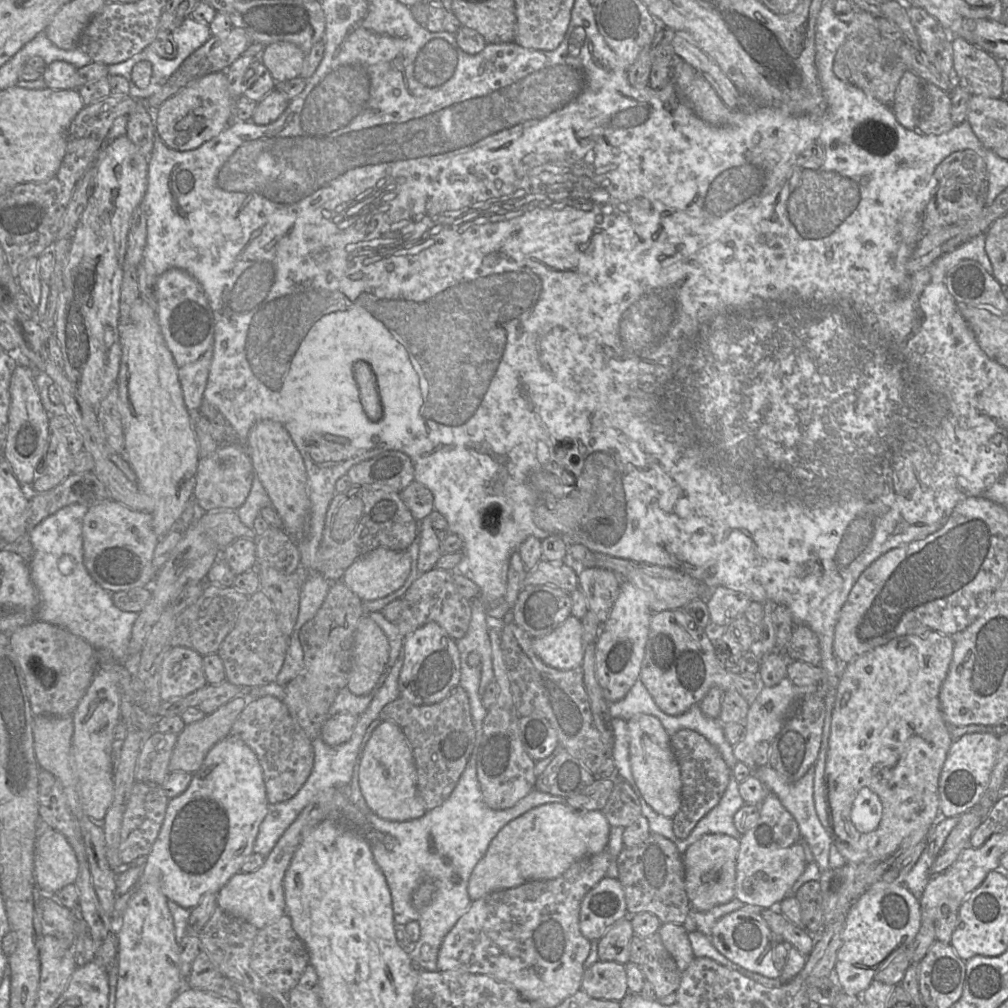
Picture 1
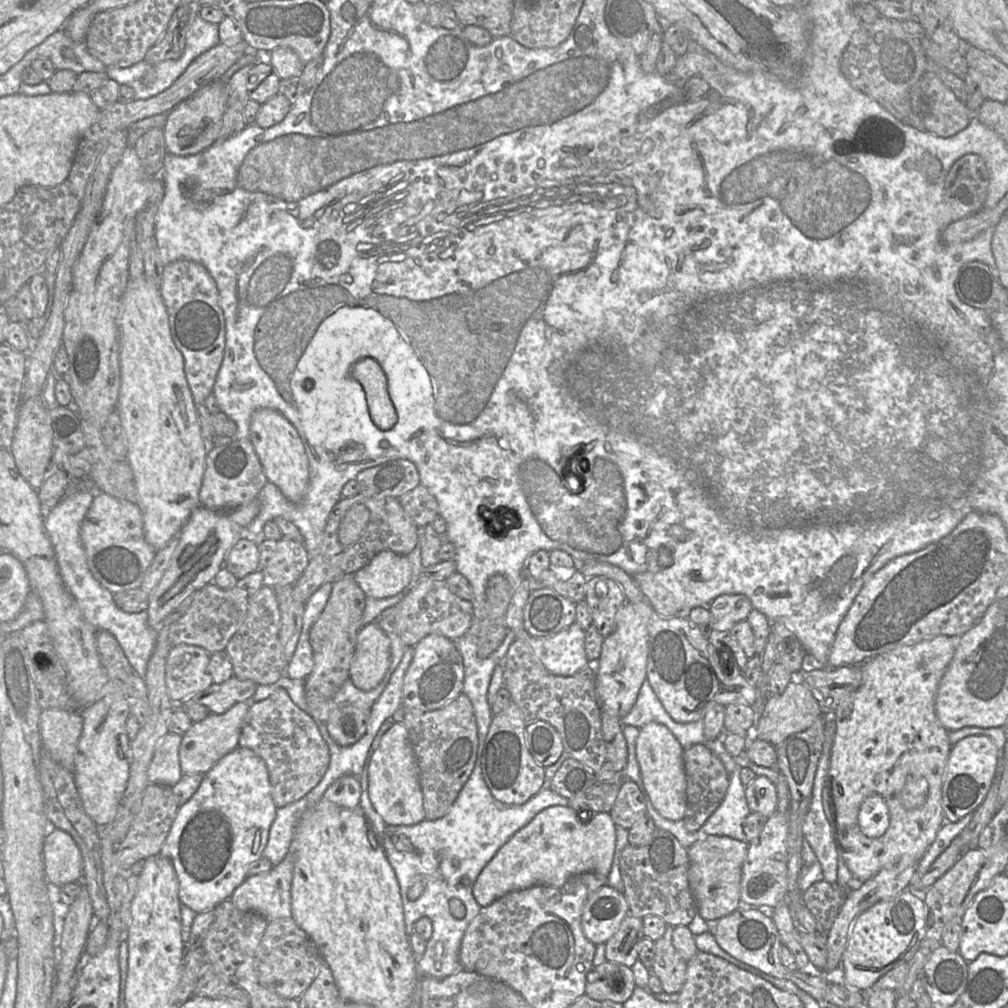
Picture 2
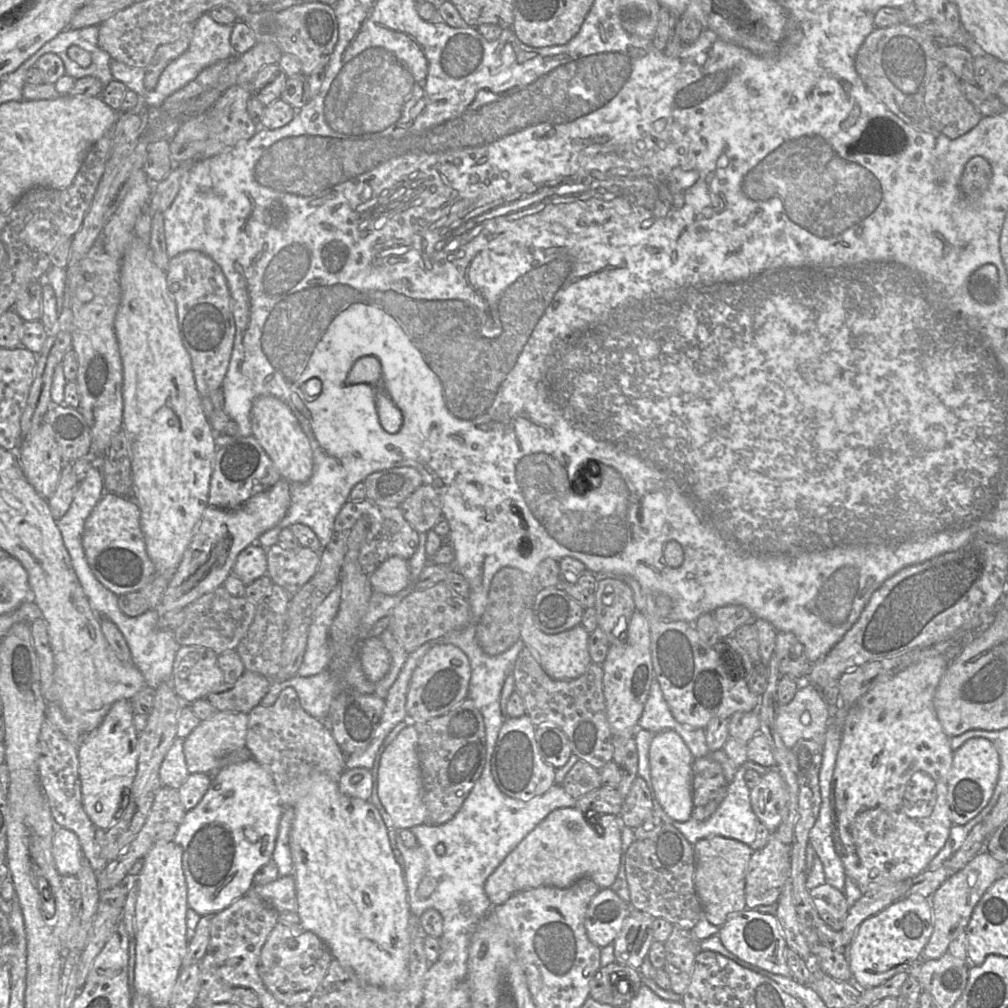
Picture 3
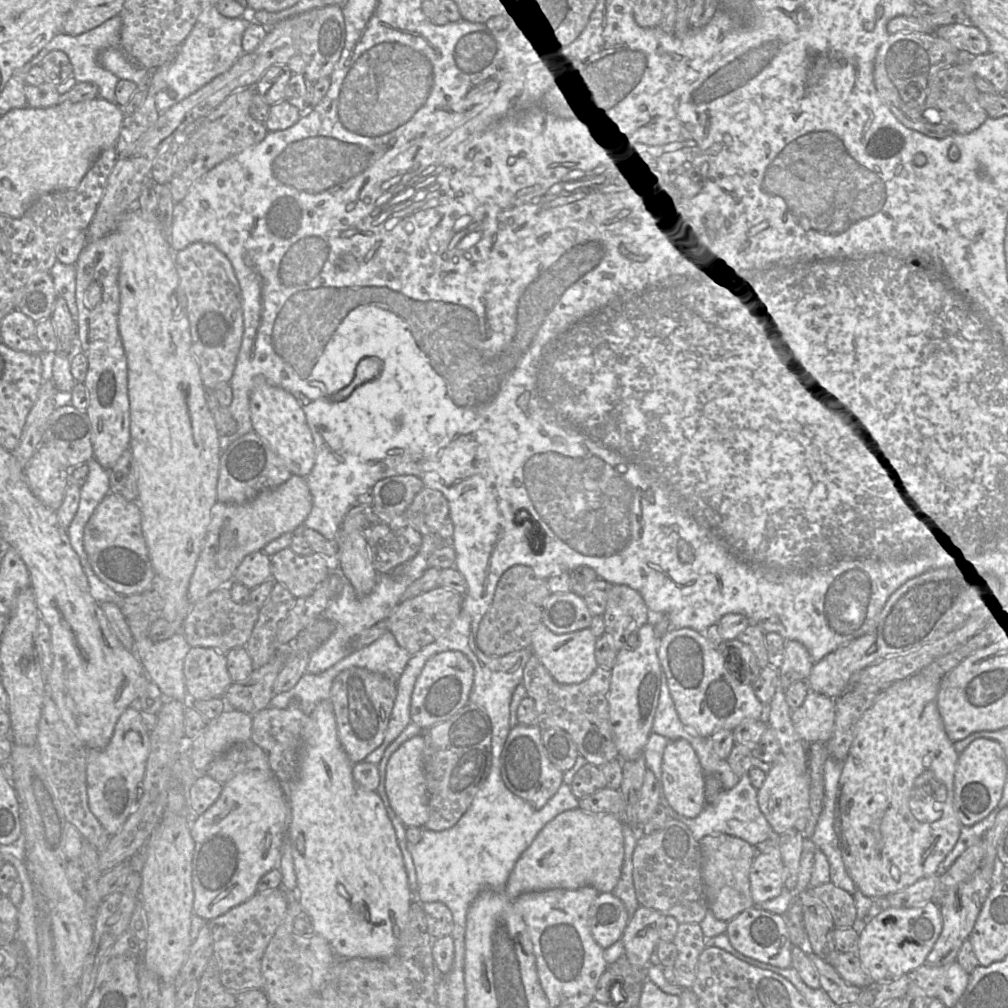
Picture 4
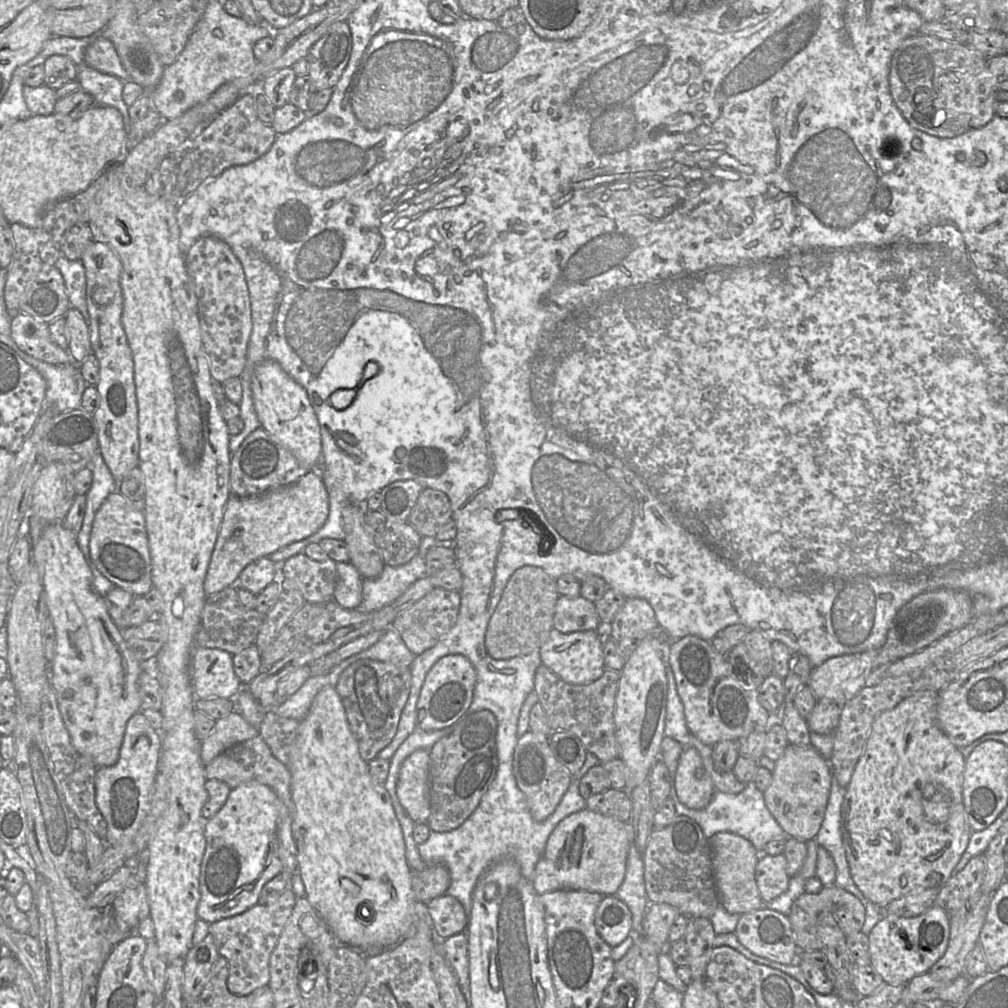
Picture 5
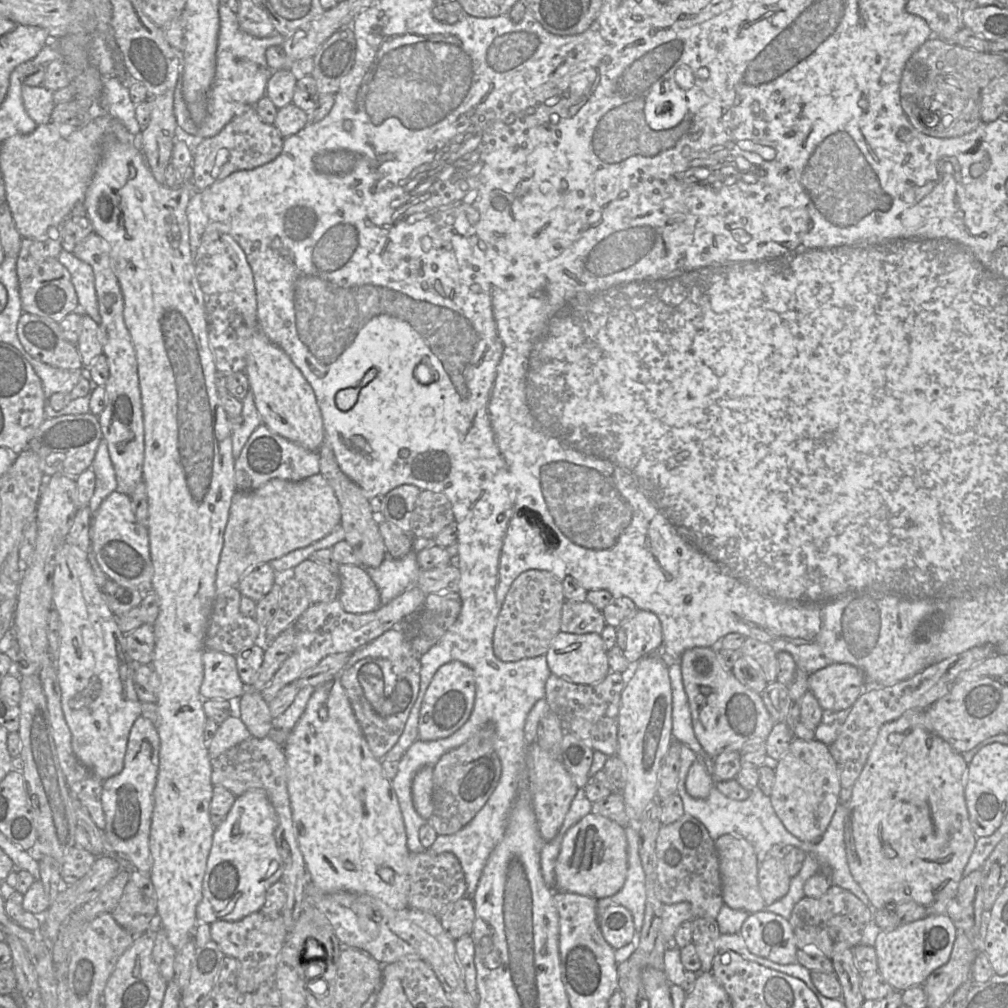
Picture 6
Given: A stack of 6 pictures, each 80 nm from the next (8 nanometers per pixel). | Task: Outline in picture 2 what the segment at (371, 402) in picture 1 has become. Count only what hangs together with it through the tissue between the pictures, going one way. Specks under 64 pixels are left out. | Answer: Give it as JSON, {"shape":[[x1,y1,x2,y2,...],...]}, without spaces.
{"shape":[[359,359,352,369,352,377,362,386,369,414,381,430,393,428,397,413,390,400,384,374,373,359]]}

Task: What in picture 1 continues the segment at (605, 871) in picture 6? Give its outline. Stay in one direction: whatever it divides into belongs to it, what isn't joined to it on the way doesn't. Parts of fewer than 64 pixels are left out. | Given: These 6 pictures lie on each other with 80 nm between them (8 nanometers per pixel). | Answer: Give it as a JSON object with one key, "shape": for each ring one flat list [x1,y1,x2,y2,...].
{"shape":[[547,803,506,824,492,839,468,882,472,901,526,882,561,876,578,860,607,849,611,826,601,811,577,811,567,804]]}

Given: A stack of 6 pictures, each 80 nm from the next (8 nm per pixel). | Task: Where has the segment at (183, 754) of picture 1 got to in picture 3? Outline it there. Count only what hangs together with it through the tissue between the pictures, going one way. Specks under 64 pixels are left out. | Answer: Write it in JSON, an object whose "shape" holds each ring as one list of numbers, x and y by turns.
{"shape":[[218,711,210,718,201,721,200,724,183,739,183,752,188,772,190,774,210,774,219,769,220,759,245,746,247,722,247,714,238,711]]}

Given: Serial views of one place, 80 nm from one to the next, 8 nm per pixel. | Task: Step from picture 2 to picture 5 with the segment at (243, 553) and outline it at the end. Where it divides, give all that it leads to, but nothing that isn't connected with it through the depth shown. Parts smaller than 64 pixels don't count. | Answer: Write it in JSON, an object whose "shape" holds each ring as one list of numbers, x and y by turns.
{"shape":[[261,557,243,569,235,586,256,596,277,579,278,566,269,557]]}

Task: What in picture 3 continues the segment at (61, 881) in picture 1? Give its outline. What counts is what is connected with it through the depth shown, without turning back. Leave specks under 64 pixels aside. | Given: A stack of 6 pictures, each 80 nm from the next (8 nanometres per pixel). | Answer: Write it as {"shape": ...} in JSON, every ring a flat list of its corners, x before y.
{"shape":[[68,829,55,831,52,842,55,867,61,877,77,875,81,869,83,853,76,834]]}

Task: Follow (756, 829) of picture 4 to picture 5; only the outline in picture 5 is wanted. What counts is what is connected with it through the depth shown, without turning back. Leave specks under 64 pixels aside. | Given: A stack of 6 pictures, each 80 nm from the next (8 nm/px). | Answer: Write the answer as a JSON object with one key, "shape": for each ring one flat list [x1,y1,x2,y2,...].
{"shape":[[750,781,738,794,729,794,714,791,709,804,701,810,694,810,683,805,677,798,672,783,670,796,674,802,678,816,687,816,694,820,702,829,707,839,719,832,731,832,750,841,754,848,760,852,772,840,786,840,789,836,778,824,765,805,763,792,758,790,755,783]]}

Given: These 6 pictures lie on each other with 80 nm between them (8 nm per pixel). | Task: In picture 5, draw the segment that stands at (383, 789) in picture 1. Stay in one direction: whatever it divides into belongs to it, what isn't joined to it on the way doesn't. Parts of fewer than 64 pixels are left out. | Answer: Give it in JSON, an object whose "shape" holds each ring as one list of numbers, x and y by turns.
{"shape":[[418,749,409,755,401,764,397,779,397,798,415,824,427,823,430,815,430,757,425,749]]}

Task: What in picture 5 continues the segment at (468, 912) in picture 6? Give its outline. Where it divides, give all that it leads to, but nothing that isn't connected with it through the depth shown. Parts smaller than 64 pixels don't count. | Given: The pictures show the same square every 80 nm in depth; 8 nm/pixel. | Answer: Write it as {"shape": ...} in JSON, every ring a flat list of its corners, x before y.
{"shape":[[445,894,426,906,436,940,445,940,466,930,468,914,456,898]]}

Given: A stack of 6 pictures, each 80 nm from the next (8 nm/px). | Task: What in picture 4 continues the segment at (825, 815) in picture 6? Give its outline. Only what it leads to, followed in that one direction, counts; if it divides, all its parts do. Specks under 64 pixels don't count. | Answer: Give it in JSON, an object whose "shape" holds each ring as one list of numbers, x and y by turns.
{"shape":[[780,753,767,772,763,785,757,790,759,808,775,833,783,834,795,829,802,834,805,830,811,815,809,787,807,769,806,772,798,772,795,765]]}

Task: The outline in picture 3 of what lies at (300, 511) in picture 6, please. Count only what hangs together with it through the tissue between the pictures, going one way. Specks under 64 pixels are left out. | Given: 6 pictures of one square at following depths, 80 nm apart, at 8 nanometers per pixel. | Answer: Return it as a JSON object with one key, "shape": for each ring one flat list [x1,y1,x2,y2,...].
{"shape":[[280,480,237,508,220,509,208,506,203,511,191,542,155,609,159,616,175,609,188,607,204,594,222,587,227,577,232,574,239,553,255,544,264,532,276,527,284,518,289,505,290,483]]}

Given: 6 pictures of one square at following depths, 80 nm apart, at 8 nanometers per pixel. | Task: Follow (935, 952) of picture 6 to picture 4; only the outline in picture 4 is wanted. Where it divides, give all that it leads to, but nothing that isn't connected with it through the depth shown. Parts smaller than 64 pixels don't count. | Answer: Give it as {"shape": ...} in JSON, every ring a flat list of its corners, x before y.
{"shape":[[933,902,919,908,887,908,859,931,857,956,874,983,890,983,926,962,942,928,940,908]]}

